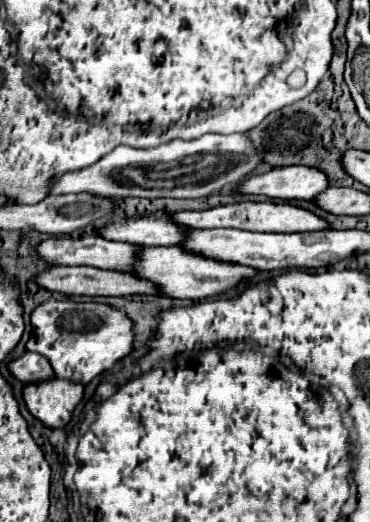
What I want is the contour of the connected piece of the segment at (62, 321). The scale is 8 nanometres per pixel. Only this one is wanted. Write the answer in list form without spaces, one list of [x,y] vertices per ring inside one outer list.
[[[48,300],[32,310],[30,322],[32,338],[26,342],[26,350],[46,356],[54,374],[72,382],[88,384],[132,350],[132,322],[122,310],[106,304]]]

